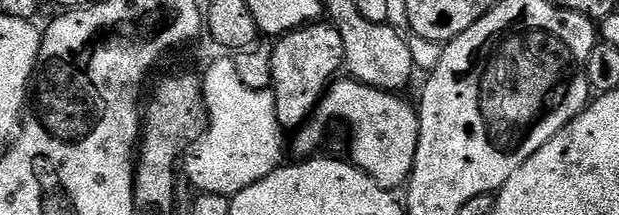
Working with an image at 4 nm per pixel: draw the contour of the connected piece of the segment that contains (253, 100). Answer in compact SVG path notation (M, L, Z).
M220 56L217 62L208 66L208 71L203 71L204 83L204 108L208 116L208 130L198 141L193 143L191 150L182 159L182 174L188 177L188 182L193 186L193 191L202 194L226 194L234 196L250 184L262 180L279 170L284 158L285 131L281 129L278 116L275 115L275 100L271 89L255 90L246 88L240 79L240 68L231 57Z

